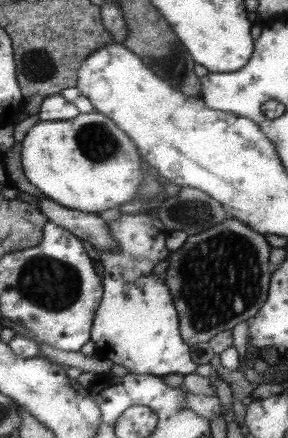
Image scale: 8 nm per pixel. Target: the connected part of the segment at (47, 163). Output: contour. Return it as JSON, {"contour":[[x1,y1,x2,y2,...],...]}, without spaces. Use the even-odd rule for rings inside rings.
{"contour":[[100,112,78,114,74,120,42,120,36,122,20,142,20,160,24,166,24,178,44,194,46,200,56,202,68,210,98,214,102,210,114,210,116,206,132,200,134,192,144,184,140,170,142,154,138,154,136,144,124,130,116,126,114,120]]}

